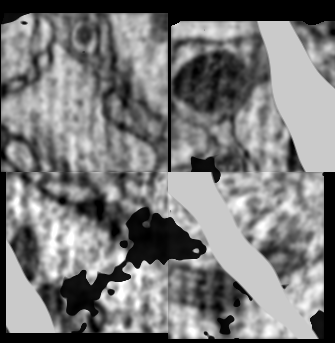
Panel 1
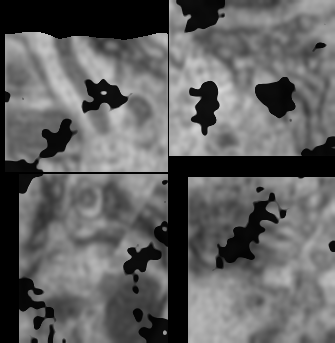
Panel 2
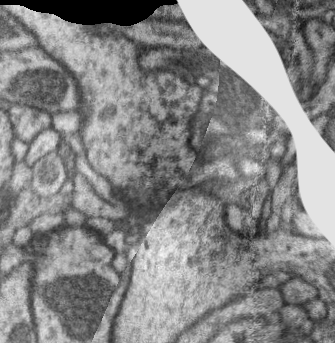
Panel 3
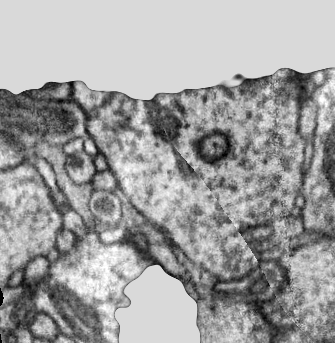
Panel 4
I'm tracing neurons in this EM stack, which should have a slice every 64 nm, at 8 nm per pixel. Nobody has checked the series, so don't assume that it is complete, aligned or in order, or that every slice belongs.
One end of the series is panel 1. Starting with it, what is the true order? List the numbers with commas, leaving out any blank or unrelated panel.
1, 4, 2, 3

